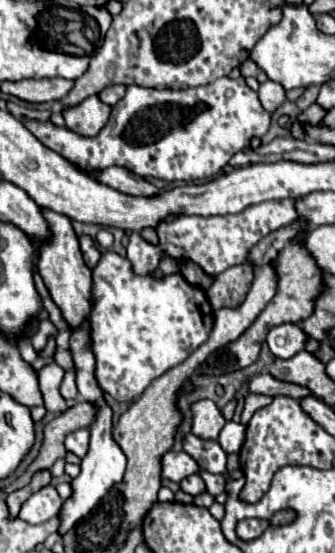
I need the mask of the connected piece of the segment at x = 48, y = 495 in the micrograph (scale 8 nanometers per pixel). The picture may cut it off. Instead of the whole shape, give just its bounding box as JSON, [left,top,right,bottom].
[18,485,62,525]

